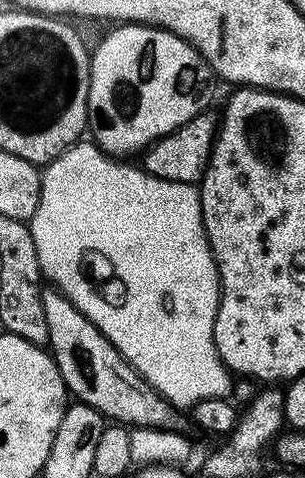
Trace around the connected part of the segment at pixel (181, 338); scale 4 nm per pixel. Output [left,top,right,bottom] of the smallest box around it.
[29,139,233,411]

